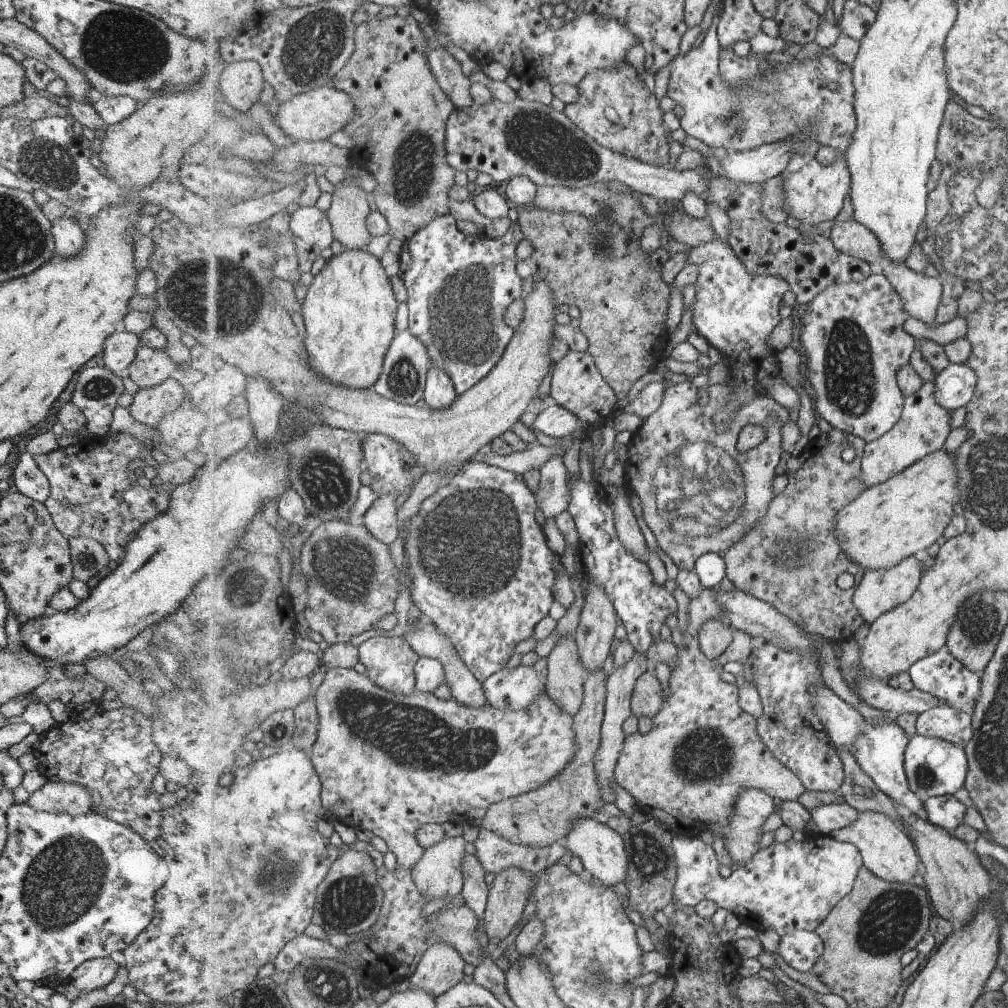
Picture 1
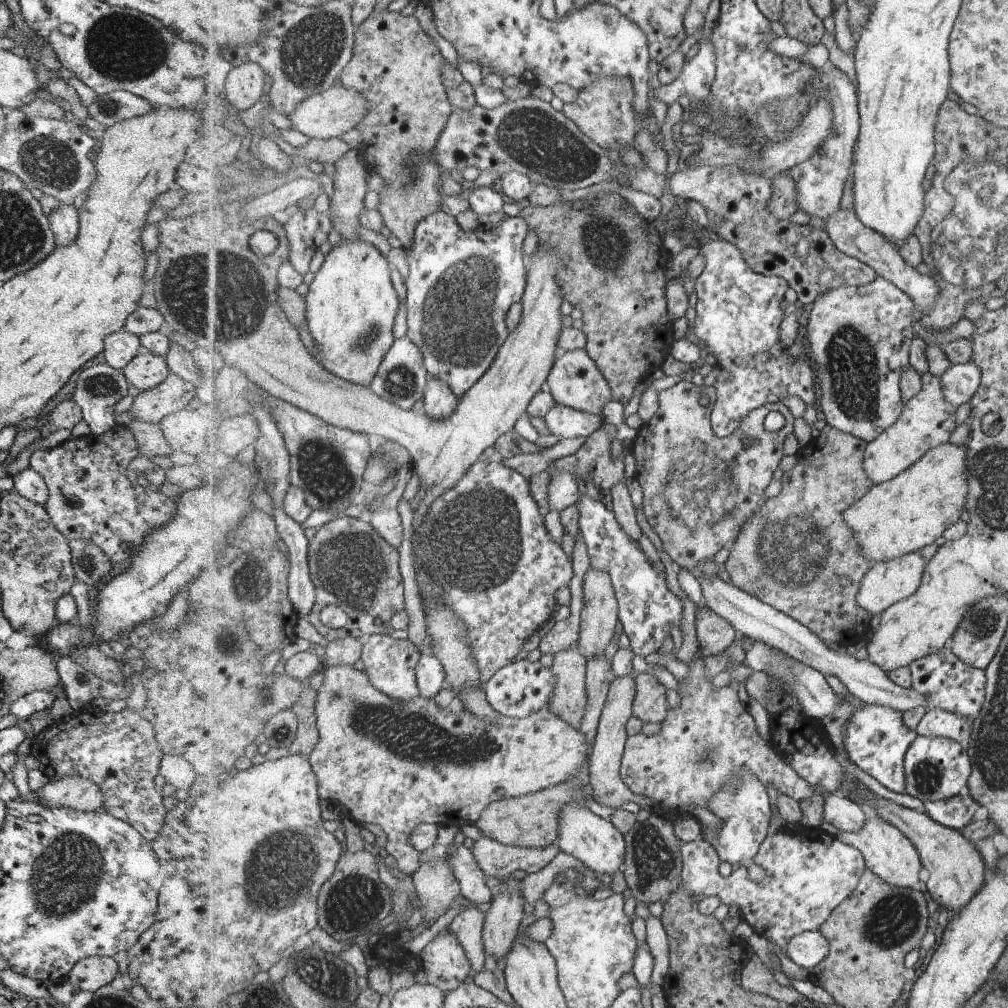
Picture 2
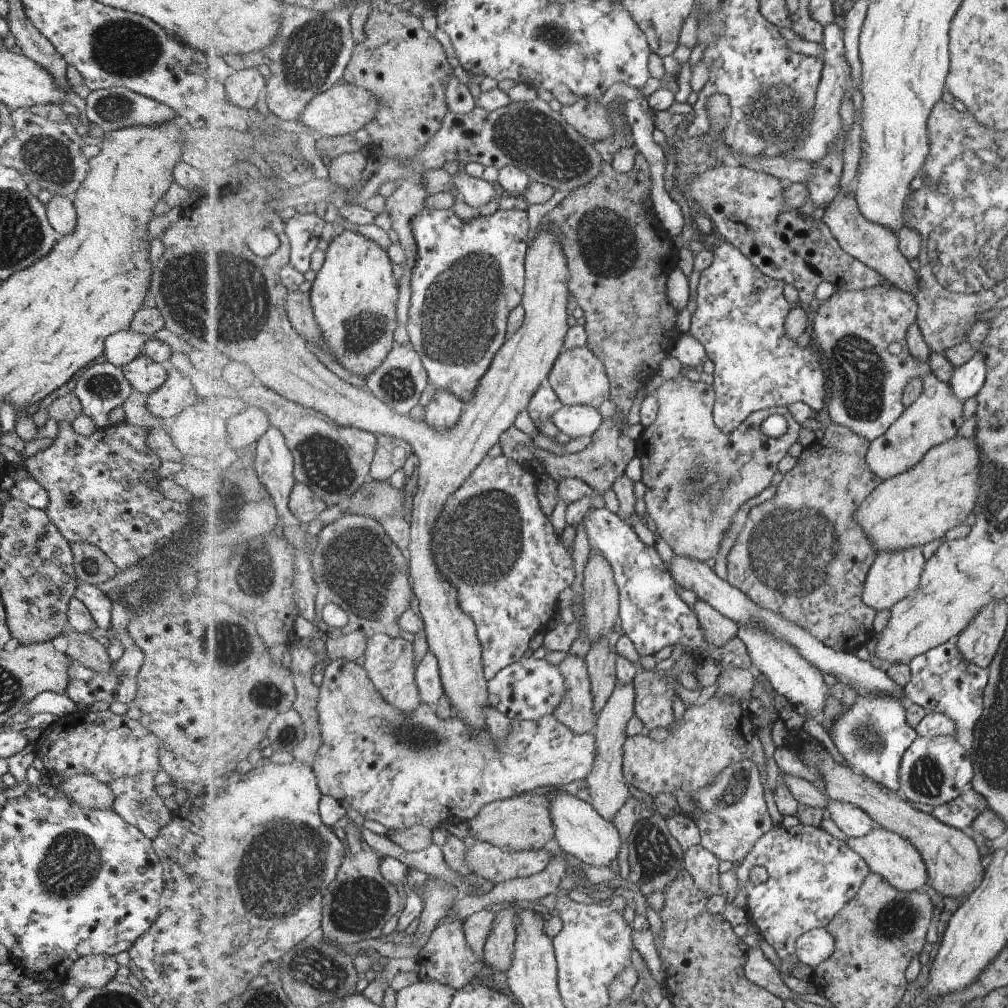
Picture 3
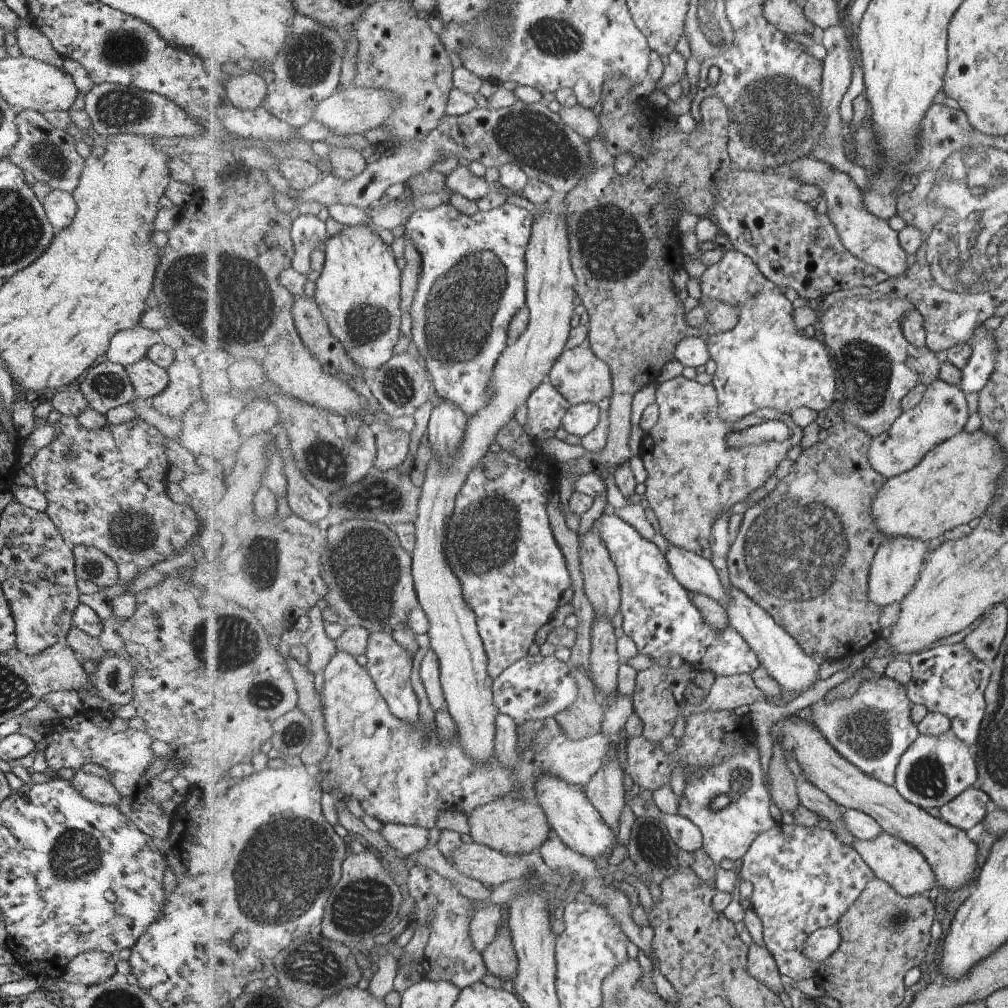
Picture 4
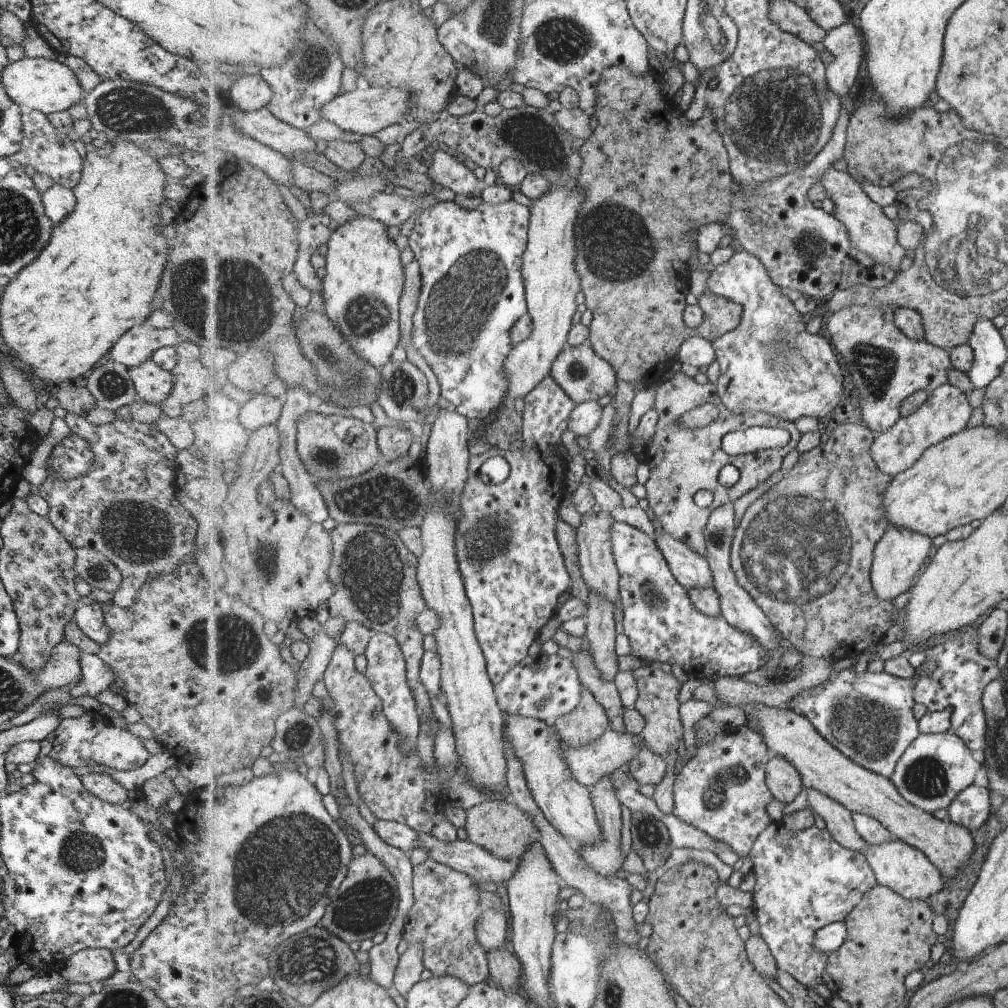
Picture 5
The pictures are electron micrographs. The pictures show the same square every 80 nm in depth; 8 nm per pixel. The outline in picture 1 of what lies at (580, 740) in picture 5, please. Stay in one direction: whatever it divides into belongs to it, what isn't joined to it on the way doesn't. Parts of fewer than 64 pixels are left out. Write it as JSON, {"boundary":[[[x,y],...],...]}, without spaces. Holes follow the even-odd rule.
{"boundary":[[[563,637],[547,657],[546,692],[557,706],[577,715],[585,698],[586,666],[582,663],[577,641]]]}

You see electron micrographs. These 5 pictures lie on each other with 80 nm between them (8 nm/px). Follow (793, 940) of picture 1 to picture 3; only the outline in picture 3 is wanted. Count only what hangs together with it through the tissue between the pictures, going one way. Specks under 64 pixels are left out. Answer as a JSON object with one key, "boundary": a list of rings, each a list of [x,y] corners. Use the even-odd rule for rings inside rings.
{"boundary":[[[828,928],[813,929],[798,940],[798,958],[813,970],[825,962],[836,949],[836,940]]]}

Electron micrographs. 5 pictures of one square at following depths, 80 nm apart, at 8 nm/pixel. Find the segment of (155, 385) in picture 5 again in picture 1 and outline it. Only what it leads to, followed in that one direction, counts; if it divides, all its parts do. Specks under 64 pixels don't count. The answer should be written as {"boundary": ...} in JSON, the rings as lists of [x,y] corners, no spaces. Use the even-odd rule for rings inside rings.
{"boundary":[[[139,345],[125,373],[139,389],[158,385],[171,376],[180,376],[175,364],[162,350]]]}

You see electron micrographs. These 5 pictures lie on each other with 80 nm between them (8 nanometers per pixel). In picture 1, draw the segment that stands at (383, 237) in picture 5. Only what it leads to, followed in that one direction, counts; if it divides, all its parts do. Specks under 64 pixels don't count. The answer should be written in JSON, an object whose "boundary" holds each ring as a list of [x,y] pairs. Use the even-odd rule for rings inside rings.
{"boundary":[[[347,249],[333,255],[326,265],[314,277],[309,286],[302,315],[306,322],[306,349],[310,356],[310,365],[322,377],[335,384],[355,388],[371,388],[379,380],[384,367],[387,351],[394,342],[395,316],[397,316],[397,298],[393,292],[391,277],[387,274],[380,258],[363,249]]]}

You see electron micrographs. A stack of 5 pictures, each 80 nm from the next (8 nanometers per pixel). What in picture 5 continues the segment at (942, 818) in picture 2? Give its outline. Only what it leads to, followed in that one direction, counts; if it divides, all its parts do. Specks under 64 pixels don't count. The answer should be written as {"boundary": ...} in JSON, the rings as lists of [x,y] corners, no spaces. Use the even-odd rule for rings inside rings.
{"boundary":[[[971,785],[947,810],[951,821],[972,831],[981,828],[990,819],[992,809],[990,788]]]}

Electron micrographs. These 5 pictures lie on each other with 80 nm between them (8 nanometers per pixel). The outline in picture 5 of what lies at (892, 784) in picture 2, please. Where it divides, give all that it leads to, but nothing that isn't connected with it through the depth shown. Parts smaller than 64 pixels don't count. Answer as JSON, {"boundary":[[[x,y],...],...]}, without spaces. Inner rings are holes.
{"boundary":[[[929,659],[913,678],[893,676],[885,670],[877,674],[856,674],[854,668],[843,669],[821,685],[795,695],[787,708],[809,718],[815,728],[851,760],[891,778],[899,759],[921,733],[914,713],[917,684],[921,677],[930,675],[937,667],[938,662]]]}

